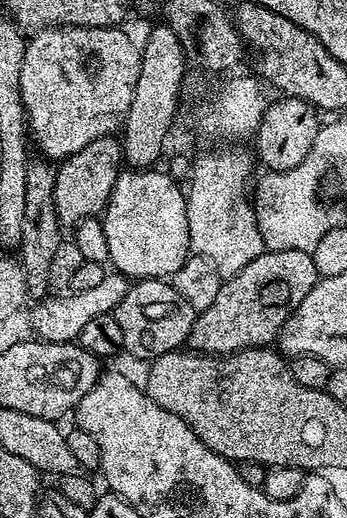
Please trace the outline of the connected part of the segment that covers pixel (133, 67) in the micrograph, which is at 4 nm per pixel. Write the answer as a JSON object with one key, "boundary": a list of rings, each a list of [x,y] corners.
{"boundary":[[[53,26],[50,30],[37,30],[28,38],[20,91],[24,110],[28,113],[28,129],[45,159],[69,158],[86,144],[115,135],[123,127],[138,84],[140,52],[141,47],[132,43],[124,28],[114,26]]]}

